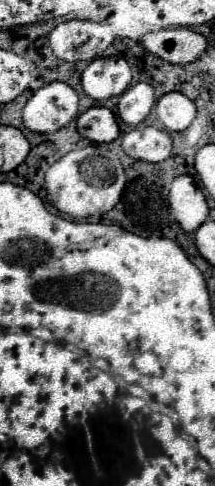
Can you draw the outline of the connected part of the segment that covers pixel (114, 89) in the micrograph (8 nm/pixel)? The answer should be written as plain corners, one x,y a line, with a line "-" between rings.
120,56
94,58
82,72
82,88
94,100
108,100
120,96
132,80
130,64

